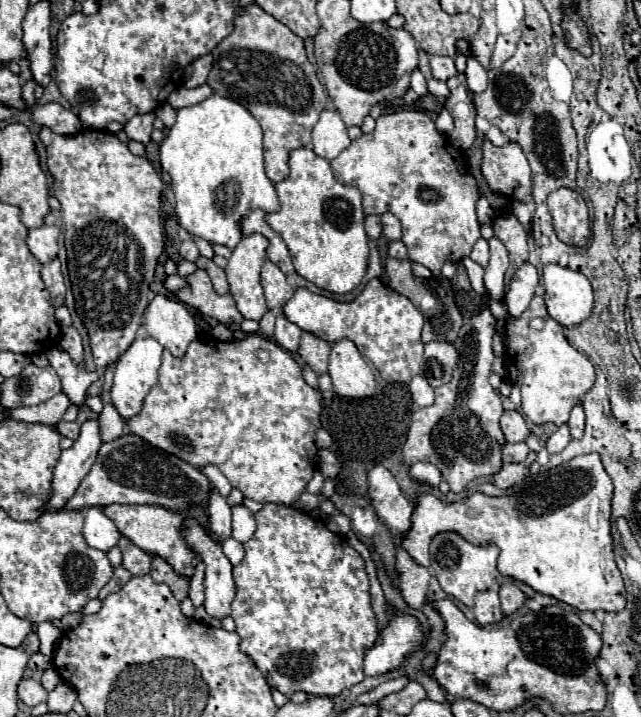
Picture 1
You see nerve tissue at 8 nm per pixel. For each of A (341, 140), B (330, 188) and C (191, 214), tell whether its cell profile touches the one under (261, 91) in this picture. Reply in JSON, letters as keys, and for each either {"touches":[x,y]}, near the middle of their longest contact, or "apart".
{"A":{"touches":[318,118]},"B":{"touches":[288,162]},"C":{"touches":[260,128]}}

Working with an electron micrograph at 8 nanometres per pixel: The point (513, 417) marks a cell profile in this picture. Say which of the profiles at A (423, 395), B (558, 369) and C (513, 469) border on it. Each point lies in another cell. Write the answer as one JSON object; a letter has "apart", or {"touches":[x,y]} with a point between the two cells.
{"A":"apart","B":{"touches":[525,417]},"C":"apart"}

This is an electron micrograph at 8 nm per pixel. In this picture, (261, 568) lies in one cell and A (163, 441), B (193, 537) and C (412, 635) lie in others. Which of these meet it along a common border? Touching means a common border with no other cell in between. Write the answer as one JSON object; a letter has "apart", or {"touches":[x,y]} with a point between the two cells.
{"A":{"touches":[281,504]},"B":{"touches":[234,588]},"C":{"touches":[363,659]}}

